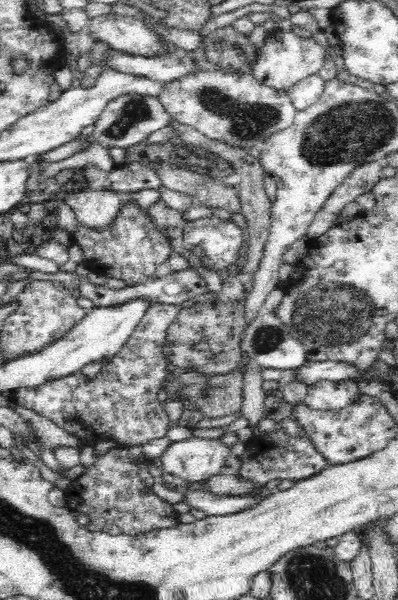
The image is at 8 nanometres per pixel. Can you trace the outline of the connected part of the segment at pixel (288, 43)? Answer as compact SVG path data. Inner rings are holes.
M275 30L269 33L264 46L258 51L252 75L262 82L278 91L288 91L298 81L308 77L310 74L318 74L325 61L326 49L312 38L298 37L292 31Z

